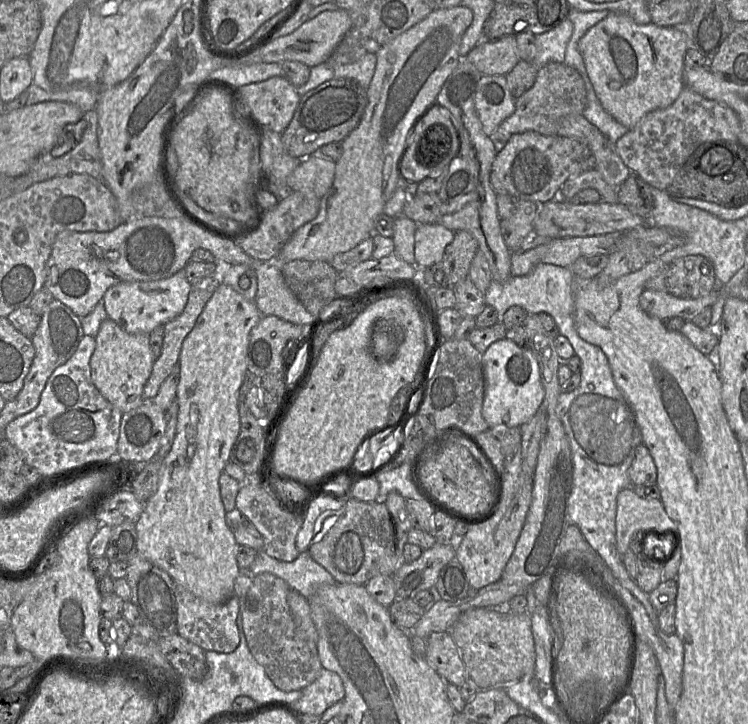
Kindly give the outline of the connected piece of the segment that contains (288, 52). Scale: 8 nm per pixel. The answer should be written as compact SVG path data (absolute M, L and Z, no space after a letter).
M345 10L323 11L304 22L290 34L275 38L239 62L281 63L283 61L298 61L311 68L326 62L351 28L352 20Z

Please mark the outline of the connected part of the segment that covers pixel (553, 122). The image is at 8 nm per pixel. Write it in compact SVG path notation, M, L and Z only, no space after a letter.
M548 63L539 67L533 86L515 99L514 113L499 125L490 138L506 143L512 135L527 131L557 135L560 121L568 115L582 115L586 103L586 88L581 75L563 63Z

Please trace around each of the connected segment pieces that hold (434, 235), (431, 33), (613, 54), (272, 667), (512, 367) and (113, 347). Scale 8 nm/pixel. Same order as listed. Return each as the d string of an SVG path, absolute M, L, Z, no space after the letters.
M438 224L417 225L414 236L414 255L418 269L431 267L443 259L446 247L455 232Z
M458 5L452 8L446 8L446 9L434 9L431 13L429 13L422 21L420 21L419 23L417 23L416 25L412 26L410 29L408 29L407 31L403 32L402 34L398 35L396 38L394 38L393 40L391 40L390 42L388 42L387 44L383 45L376 53L376 67L375 67L375 72L373 75L373 78L371 80L371 83L367 89L367 96L368 96L368 102L367 102L367 106L364 110L364 113L361 117L361 120L359 122L359 124L357 125L357 127L341 142L342 143L342 153L341 156L339 158L339 160L335 163L335 177L334 177L334 182L332 187L330 188L330 190L323 196L320 198L320 207L319 207L319 212L318 215L311 221L307 222L306 224L304 224L303 226L301 226L300 228L298 228L293 235L291 236L291 238L287 241L287 243L283 246L282 250L280 251L280 253L278 254L277 258L274 261L266 261L266 262L274 262L276 264L278 264L278 266L280 266L282 268L282 265L292 261L292 260L308 260L308 261L326 261L326 262L330 262L333 257L339 253L343 253L343 252L347 252L349 250L351 250L352 248L354 248L355 246L357 246L360 242L362 242L365 239L368 238L372 238L373 235L375 234L375 220L376 218L383 213L384 211L384 206L387 203L387 201L392 197L392 195L394 194L395 190L397 187L401 186L401 176L399 174L399 162L400 159L403 155L404 150L406 149L407 145L408 145L408 136L410 135L410 133L413 130L414 125L416 124L416 122L427 112L427 110L433 106L437 100L437 96L443 86L443 84L445 83L445 81L447 80L447 78L453 73L453 71L457 68L458 64L460 63L460 55L459 55L459 49L460 49L460 44L461 44L461 39L463 34L466 32L466 30L470 27L470 25L472 24L472 20L473 20L473 12L465 6L462 5Z
M610 12L579 40L588 78L604 110L629 130L647 113L673 104L684 89L686 35L675 27L637 24L628 14Z
M265 572L256 575L246 593L238 597L248 648L273 684L285 692L304 689L318 678L322 669L316 641L305 641L296 630L287 602L289 591L287 582Z
M504 338L492 343L482 354L484 399L482 415L489 427L520 427L537 412L544 399L538 362L533 352Z
M107 318L95 336L96 345L90 359L91 380L102 396L122 413L143 404L143 390L155 361L149 334L130 334Z

